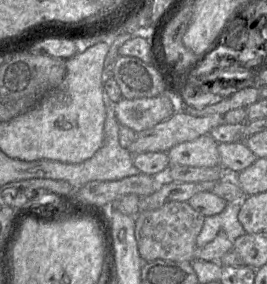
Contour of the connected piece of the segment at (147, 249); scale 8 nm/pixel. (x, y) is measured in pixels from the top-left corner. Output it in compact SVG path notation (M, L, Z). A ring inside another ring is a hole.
M186 201L169 202L157 209L139 212L135 216L135 238L142 262L164 259L192 263L197 247L196 239L202 230L204 219L205 216Z

